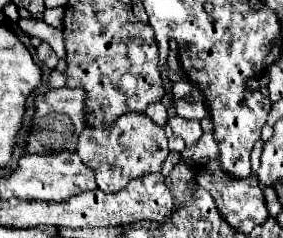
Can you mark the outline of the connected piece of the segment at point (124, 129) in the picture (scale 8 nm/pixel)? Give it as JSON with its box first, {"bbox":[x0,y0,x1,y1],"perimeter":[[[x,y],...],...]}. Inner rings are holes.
{"bbox":[77,113,169,193],"perimeter":[[[127,113],[121,115],[111,127],[103,129],[85,127],[83,133],[79,135],[77,153],[81,159],[85,159],[87,165],[95,169],[99,189],[105,193],[115,193],[123,189],[131,179],[149,173],[159,173],[163,161],[169,155],[169,147],[167,135],[155,121],[151,121],[145,113]]]}

